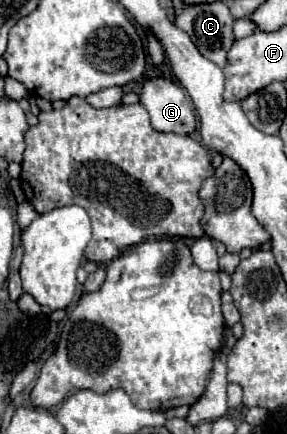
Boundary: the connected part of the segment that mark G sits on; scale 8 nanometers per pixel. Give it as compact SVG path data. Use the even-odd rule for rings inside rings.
M156 77L144 81L140 103L150 113L152 127L160 133L190 135L196 127L192 101L173 80Z

